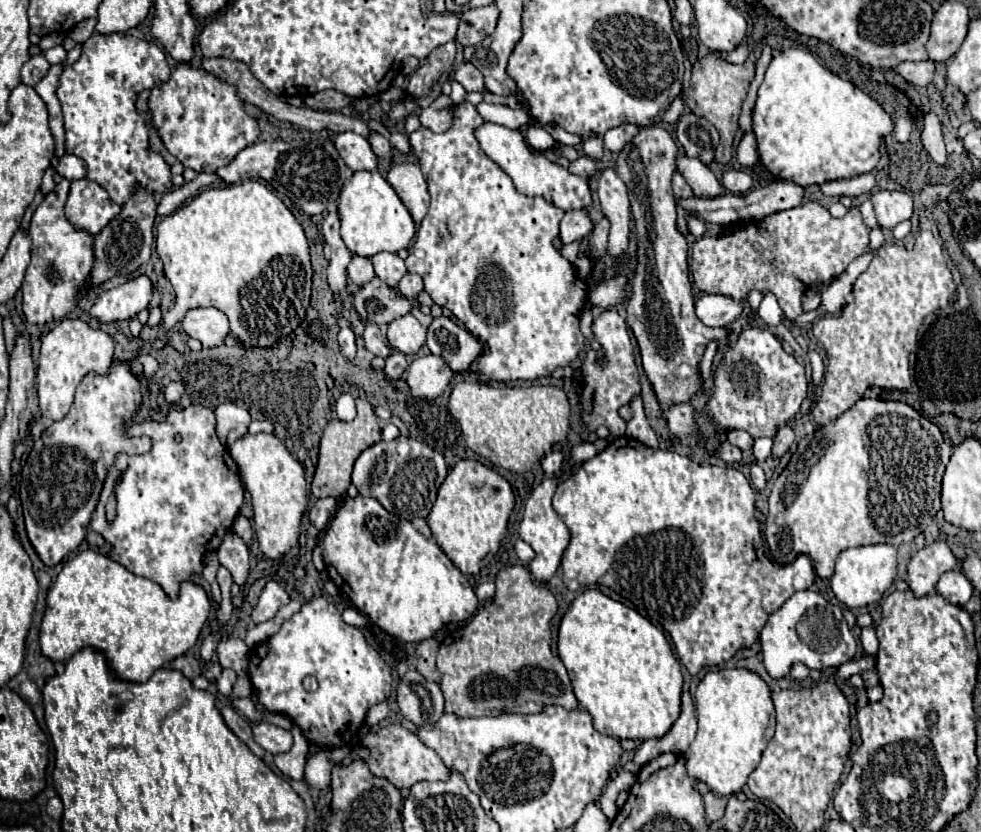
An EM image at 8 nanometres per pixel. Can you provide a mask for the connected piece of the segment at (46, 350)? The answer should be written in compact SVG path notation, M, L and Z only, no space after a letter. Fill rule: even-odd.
M61 320L47 336L41 340L39 366L37 366L37 396L39 396L39 412L49 420L61 420L67 416L75 390L79 382L89 374L107 374L113 364L113 338L103 330L91 328L81 320Z

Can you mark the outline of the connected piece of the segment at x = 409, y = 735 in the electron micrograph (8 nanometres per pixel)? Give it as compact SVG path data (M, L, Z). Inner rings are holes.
M389 724L381 728L379 732L371 732L367 738L361 740L361 758L369 764L371 772L375 776L383 776L391 780L397 788L407 790L417 782L423 780L447 780L449 768L443 764L443 760L427 748L411 730L407 730L401 724Z

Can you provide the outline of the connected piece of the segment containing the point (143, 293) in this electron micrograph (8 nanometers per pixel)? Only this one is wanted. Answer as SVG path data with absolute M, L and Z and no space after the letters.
M147 276L133 278L117 288L101 292L89 308L89 316L101 324L131 320L137 316L137 312L149 306L151 292L153 286Z

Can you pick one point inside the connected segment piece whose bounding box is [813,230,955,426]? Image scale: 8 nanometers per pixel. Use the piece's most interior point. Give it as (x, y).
(868, 345)

